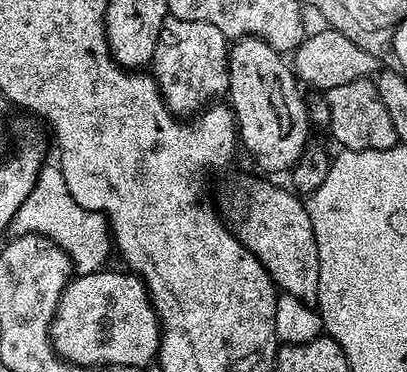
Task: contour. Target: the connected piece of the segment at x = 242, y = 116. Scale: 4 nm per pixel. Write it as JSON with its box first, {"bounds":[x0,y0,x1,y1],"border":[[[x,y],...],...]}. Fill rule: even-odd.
{"bounds":[226,39,309,173],"border":[[[260,39],[234,40],[227,52],[229,85],[226,98],[229,100],[231,110],[235,112],[237,139],[242,150],[244,147],[255,158],[255,163],[261,170],[287,173],[299,160],[301,153],[309,146],[309,139],[307,139],[309,124],[304,92],[299,92],[301,87],[295,78],[295,72],[289,66],[288,60],[286,63],[283,59],[286,58],[280,51],[273,49]]]}

